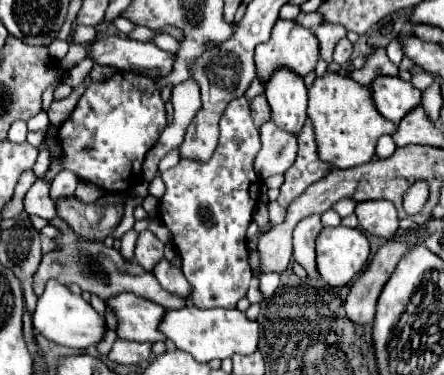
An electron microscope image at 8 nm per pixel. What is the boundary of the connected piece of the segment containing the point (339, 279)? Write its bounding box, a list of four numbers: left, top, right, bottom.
[317,228,369,286]

